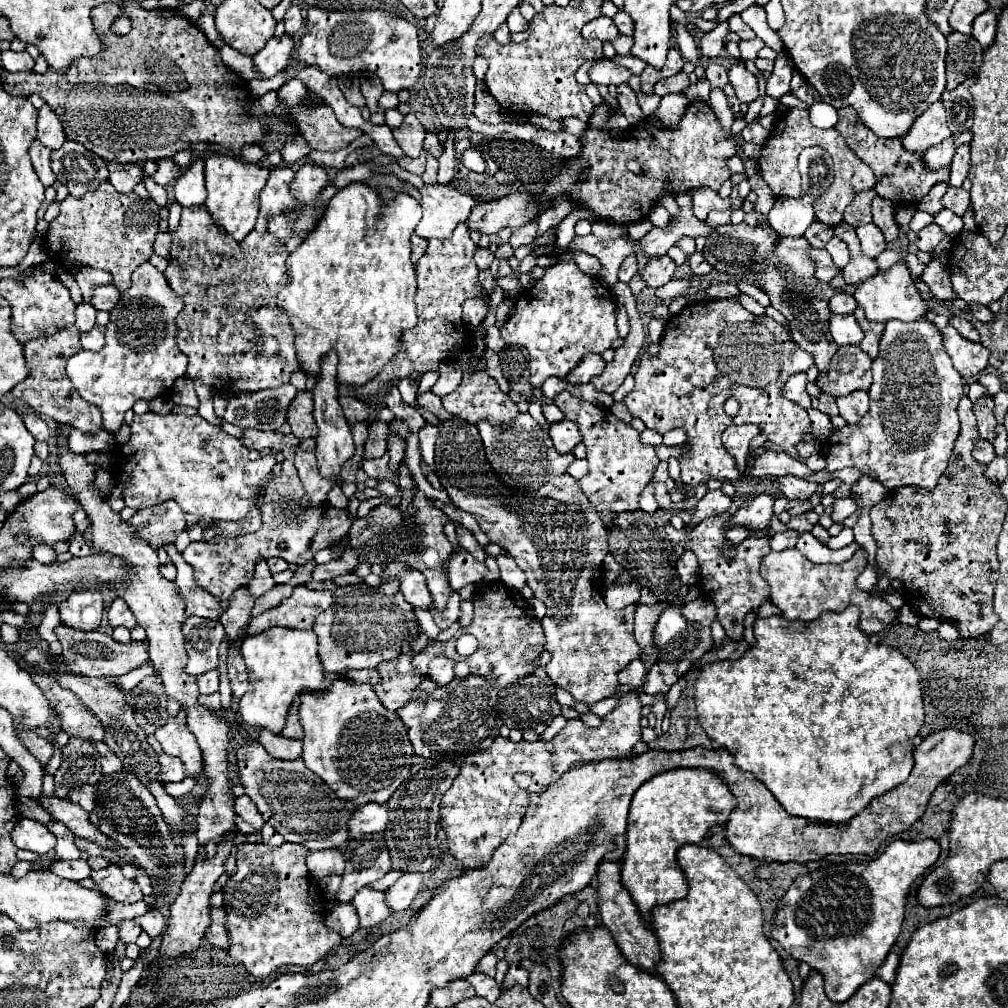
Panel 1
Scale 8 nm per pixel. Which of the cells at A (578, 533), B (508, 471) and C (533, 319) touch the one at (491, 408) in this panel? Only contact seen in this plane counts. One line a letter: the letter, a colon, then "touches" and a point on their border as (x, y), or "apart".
A: touches (463, 420)
B: touches (497, 426)
C: apart

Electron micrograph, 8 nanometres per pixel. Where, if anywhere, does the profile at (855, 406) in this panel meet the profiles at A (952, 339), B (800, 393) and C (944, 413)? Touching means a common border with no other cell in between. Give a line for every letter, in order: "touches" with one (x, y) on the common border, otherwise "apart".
A: apart
B: apart
C: touches (866, 411)

